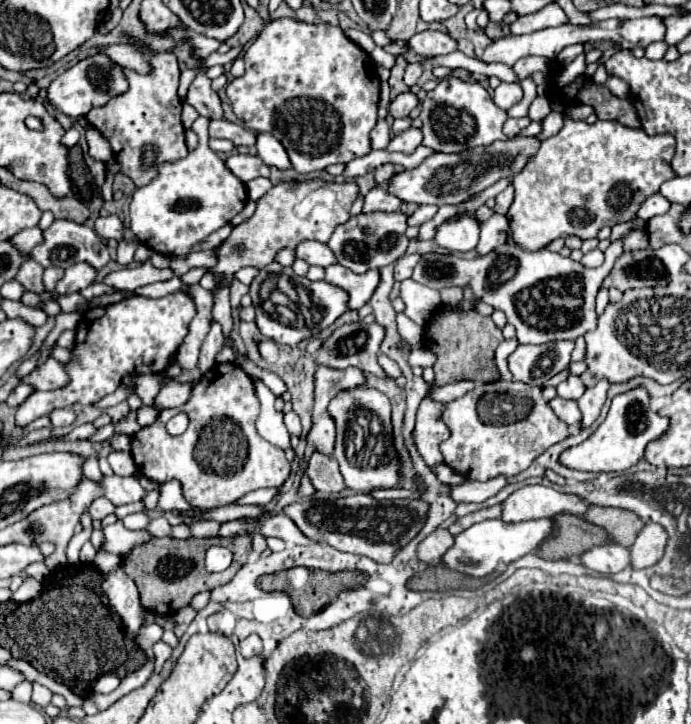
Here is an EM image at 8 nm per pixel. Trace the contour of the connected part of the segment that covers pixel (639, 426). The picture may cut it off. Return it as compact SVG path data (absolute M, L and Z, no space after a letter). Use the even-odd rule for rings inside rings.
M643 388L613 398L605 422L581 444L567 448L559 462L571 470L585 472L623 472L643 458L645 446L669 428L669 420L649 408L649 394Z

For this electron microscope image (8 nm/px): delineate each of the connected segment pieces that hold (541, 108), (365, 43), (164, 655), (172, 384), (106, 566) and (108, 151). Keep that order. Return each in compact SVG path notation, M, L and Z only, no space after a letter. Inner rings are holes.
M537 96L537 98L533 100L533 104L529 106L529 118L535 120L535 122L541 122L549 112L551 112L549 100L547 100L547 98L541 98L541 96Z
M347 28L343 34L345 34L351 42L355 42L357 46L361 46L361 50L365 50L367 54L371 54L371 52L375 50L375 42L373 42L373 38L371 38L369 32L359 30L359 28Z
M159 640L153 646L153 654L155 654L155 672L161 672L165 660L171 656L171 646L167 646L163 640Z
M169 380L169 382L159 390L159 394L157 394L157 398L155 398L157 410L183 406L183 404L189 400L189 394L191 394L193 384L195 384L195 382L191 382L191 384L179 384L179 382L175 382L175 380Z
M97 552L93 566L101 572L111 572L113 568L123 566L123 560L121 560L121 556L115 556L115 554L109 554L109 552Z
M87 128L85 132L87 132L87 142L89 142L89 154L91 154L95 160L109 162L109 160L115 158L111 144L101 136L99 130L95 130L95 128Z

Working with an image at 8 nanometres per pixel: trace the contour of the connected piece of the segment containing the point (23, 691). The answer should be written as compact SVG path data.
M21 682L11 690L11 698L17 702L31 702L31 684L29 682Z

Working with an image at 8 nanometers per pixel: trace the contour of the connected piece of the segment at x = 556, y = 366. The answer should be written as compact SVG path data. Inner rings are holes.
M573 340L547 342L539 346L521 344L509 356L509 368L513 372L513 380L521 380L525 384L545 386L549 378L565 370L571 362L571 352L575 348Z

